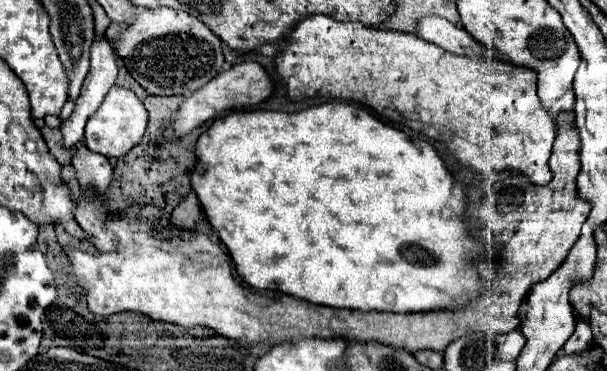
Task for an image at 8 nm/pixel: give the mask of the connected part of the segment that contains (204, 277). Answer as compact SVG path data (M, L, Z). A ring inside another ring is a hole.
M571 110L559 112L557 118L557 140L553 144L553 154L549 160L553 178L549 184L533 184L529 178L521 172L515 172L511 176L511 182L495 182L489 190L489 196L483 200L479 212L477 212L477 224L473 226L473 232L481 236L483 242L493 244L501 242L503 244L503 268L497 274L495 280L487 280L483 286L483 294L467 304L463 312L427 312L427 314L383 314L383 312L361 312L361 310L347 310L347 308L331 308L331 306L321 306L321 304L311 304L307 300L289 296L279 290L253 290L249 284L245 284L233 264L231 258L221 254L215 258L215 248L223 248L221 244L215 244L207 234L195 232L195 230L185 230L177 228L171 224L171 214L165 212L163 208L157 208L153 204L131 204L125 212L115 212L105 220L105 228L111 230L117 236L117 250L115 252L101 252L101 254L87 254L77 248L61 248L71 266L73 266L73 276L77 284L85 290L89 310L93 314L109 316L115 312L131 310L131 312L141 312L153 320L159 322L169 322L177 326L207 326L215 330L217 334L225 338L235 338L235 340L245 340L247 344L257 344L257 342L279 342L279 340L301 340L301 338L311 338L311 336L343 336L345 340L353 338L359 342L369 342L377 340L383 344L389 344L393 348L403 348L407 352L417 352L417 350L437 350L443 352L455 338L461 338L469 332L511 332L519 326L517 310L519 304L527 292L529 286L537 284L539 280L545 280L563 260L567 258L567 252L571 250L571 244L579 238L583 220L587 218L587 212L591 212L591 204L587 204L579 192L577 192L577 172L579 172L579 134L575 128L575 114Z

